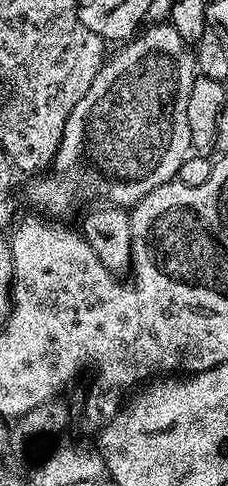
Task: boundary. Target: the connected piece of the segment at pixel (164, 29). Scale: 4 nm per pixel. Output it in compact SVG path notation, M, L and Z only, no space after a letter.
M162 21L150 26L135 34L119 55L111 54L103 62L92 85L88 85L88 93L76 101L76 109L72 109L68 125L64 125L64 137L54 162L45 173L35 174L31 178L34 180L26 187L26 199L34 206L31 208L41 209L47 216L62 221L67 218L65 215L72 214L106 183L105 198L116 207L129 209L145 195L152 193L152 189L171 182L177 176L192 151L188 129L188 97L192 94L196 78L196 55L191 44L186 43L169 22Z

